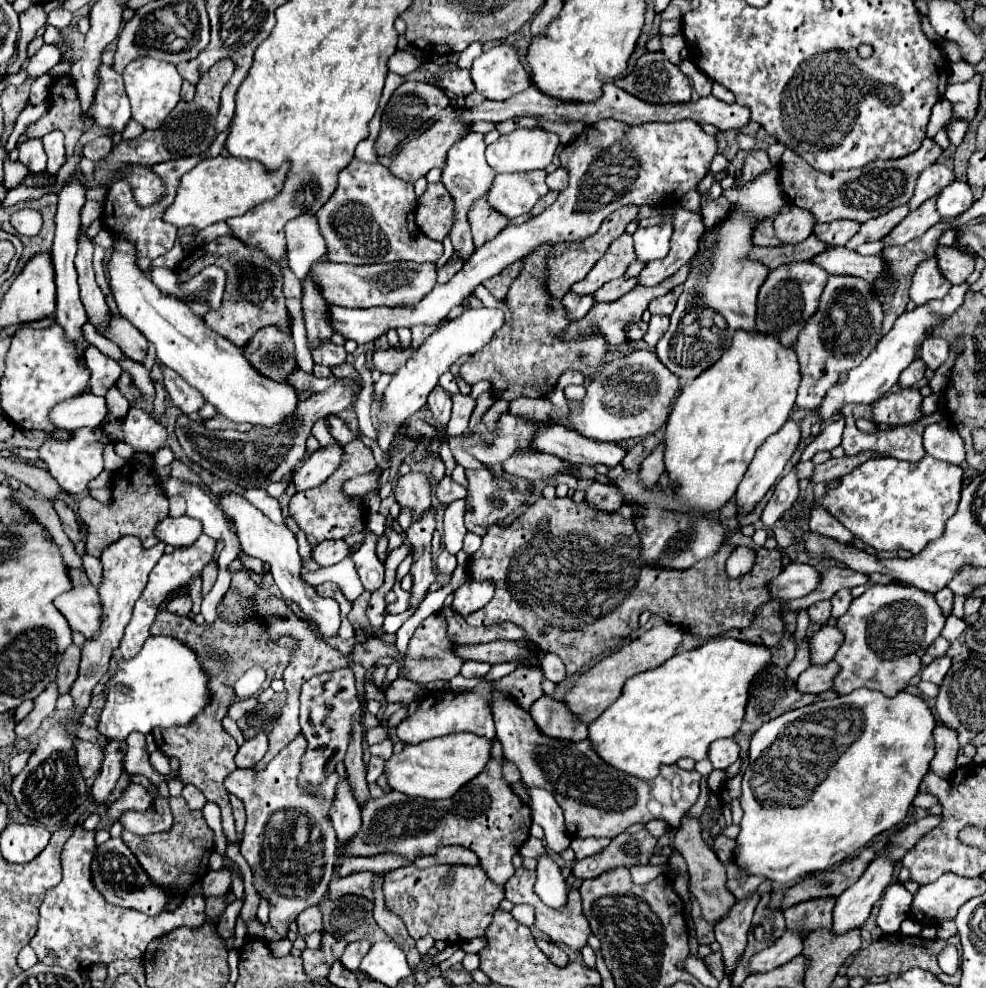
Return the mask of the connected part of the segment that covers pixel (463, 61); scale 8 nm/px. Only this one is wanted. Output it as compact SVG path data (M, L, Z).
M471 44L467 50L463 50L463 52L459 54L457 66L459 66L459 68L467 68L467 66L471 66L471 62L473 62L481 52L483 52L483 46L481 46L481 44Z

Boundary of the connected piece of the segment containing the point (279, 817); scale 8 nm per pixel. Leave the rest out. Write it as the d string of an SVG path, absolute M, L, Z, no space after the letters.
M303 734L289 742L265 768L233 770L225 778L227 792L241 798L247 824L241 854L253 870L253 886L269 902L269 924L285 938L289 924L309 906L317 906L333 878L337 838L329 820L339 776L329 776L325 784L309 792L299 786Z

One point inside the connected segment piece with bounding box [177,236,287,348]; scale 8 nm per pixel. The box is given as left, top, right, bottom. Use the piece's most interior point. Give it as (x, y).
(253, 298)

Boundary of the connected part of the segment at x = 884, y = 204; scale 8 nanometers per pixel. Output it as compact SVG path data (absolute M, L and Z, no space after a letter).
M925 138L921 148L905 158L897 160L873 160L865 164L865 168L855 168L849 172L833 172L833 176L825 172L817 172L813 166L809 166L801 156L797 156L793 150L785 150L781 158L781 168L779 168L779 178L785 188L787 200L799 208L805 208L813 214L815 222L833 222L833 220L855 220L859 224L883 216L889 210L905 204L913 196L915 180L917 176L929 168L929 164L935 164L939 158L941 148Z

